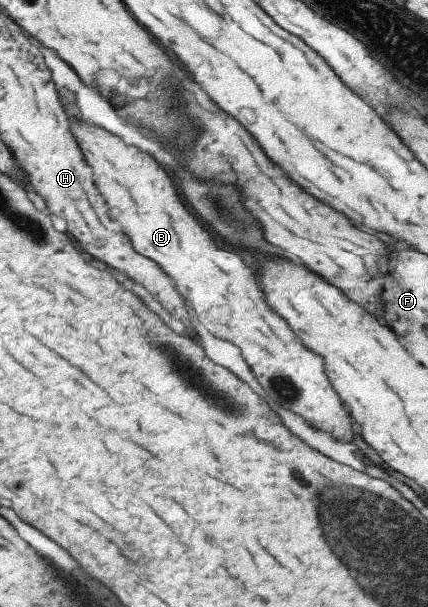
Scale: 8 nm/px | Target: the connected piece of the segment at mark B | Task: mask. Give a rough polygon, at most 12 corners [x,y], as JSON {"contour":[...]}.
{"contour":[[70,133],[136,253],[240,349],[270,399],[350,441],[350,419],[252,271],[120,137]]}

